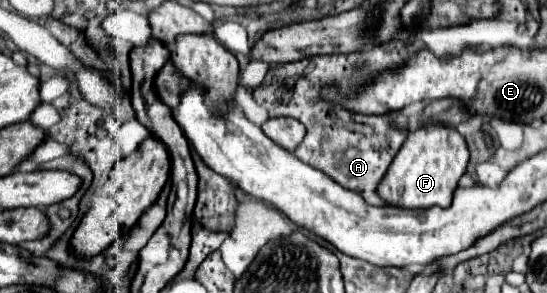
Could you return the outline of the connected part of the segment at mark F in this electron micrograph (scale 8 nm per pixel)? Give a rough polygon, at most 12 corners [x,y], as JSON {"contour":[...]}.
{"contour":[[456,130],[408,134],[378,184],[388,206],[446,208],[466,172]]}

